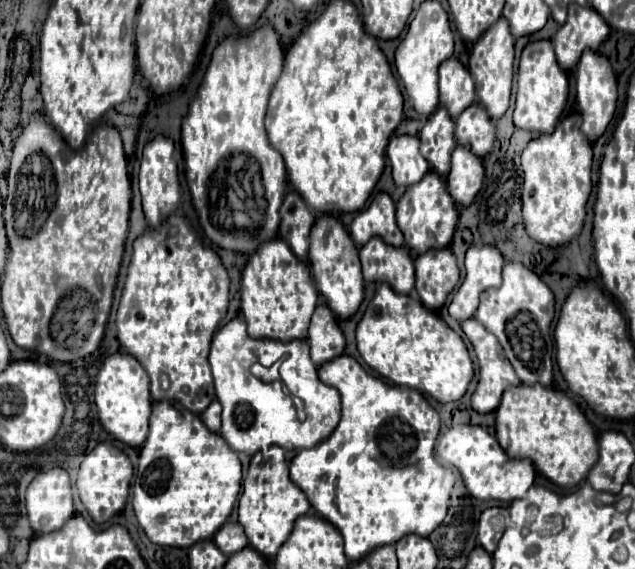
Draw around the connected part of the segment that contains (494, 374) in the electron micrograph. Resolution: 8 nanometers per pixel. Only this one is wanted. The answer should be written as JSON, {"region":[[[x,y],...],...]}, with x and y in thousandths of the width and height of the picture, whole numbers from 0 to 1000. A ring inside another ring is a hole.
{"region":[[[746,557],[731,561],[728,564],[728,582],[740,596],[740,603],[743,603],[746,617],[750,617],[750,627],[753,627],[753,641],[756,641],[756,666],[753,666],[750,687],[743,694],[743,719],[756,722],[756,726],[772,726],[772,722],[778,722],[787,712],[794,684],[803,680],[803,677],[816,677],[819,666],[816,666],[806,638],[794,624],[794,613],[784,603],[784,596],[753,561],[746,561]]]}

